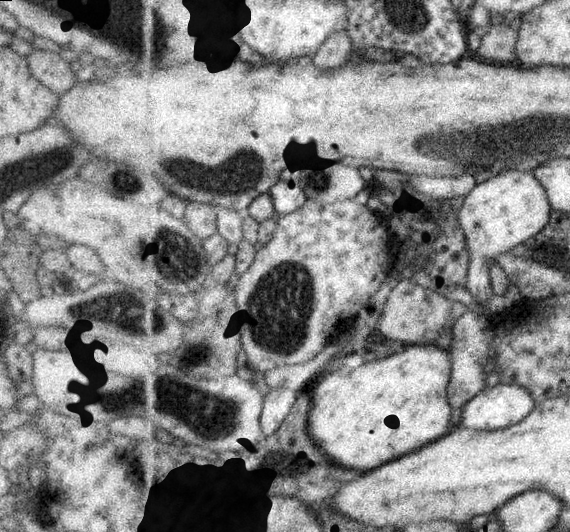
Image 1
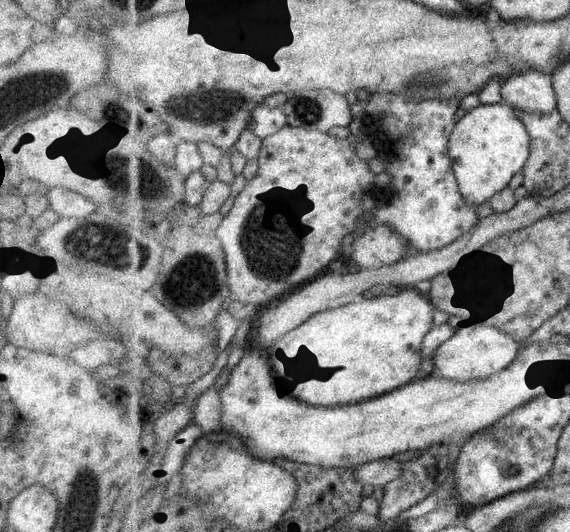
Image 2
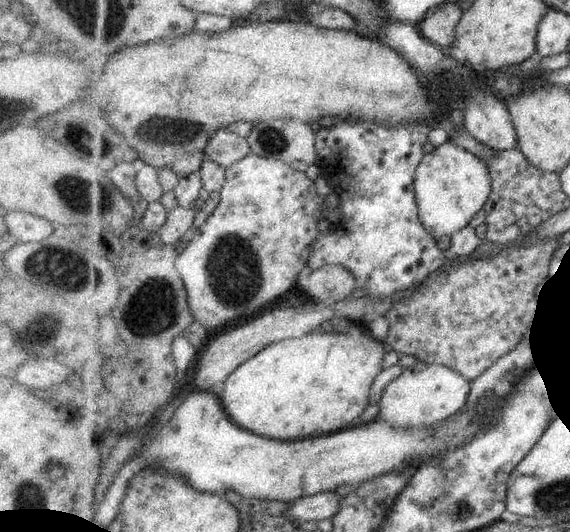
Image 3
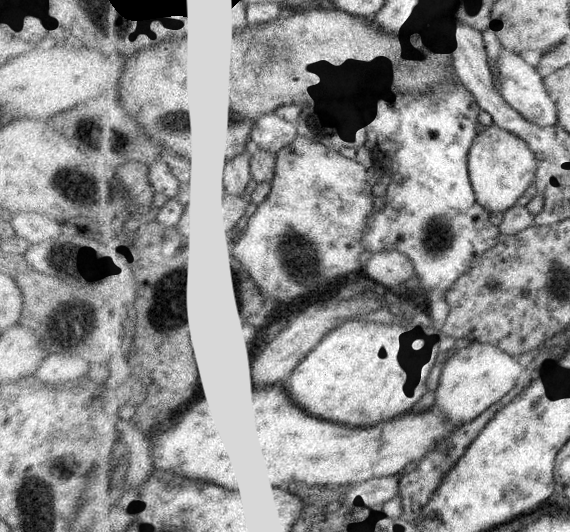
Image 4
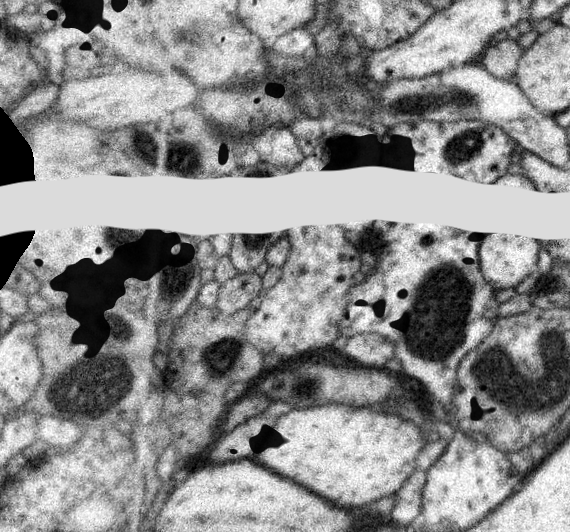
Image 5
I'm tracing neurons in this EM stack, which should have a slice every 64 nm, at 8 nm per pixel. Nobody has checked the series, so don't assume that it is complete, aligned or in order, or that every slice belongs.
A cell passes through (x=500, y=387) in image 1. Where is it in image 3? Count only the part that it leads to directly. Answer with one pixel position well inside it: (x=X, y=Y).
(x=427, y=393)

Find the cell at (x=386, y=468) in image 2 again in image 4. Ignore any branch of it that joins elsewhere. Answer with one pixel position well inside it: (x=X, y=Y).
(x=374, y=493)

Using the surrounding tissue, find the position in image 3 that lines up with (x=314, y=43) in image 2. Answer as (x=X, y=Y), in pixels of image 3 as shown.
(x=280, y=75)

